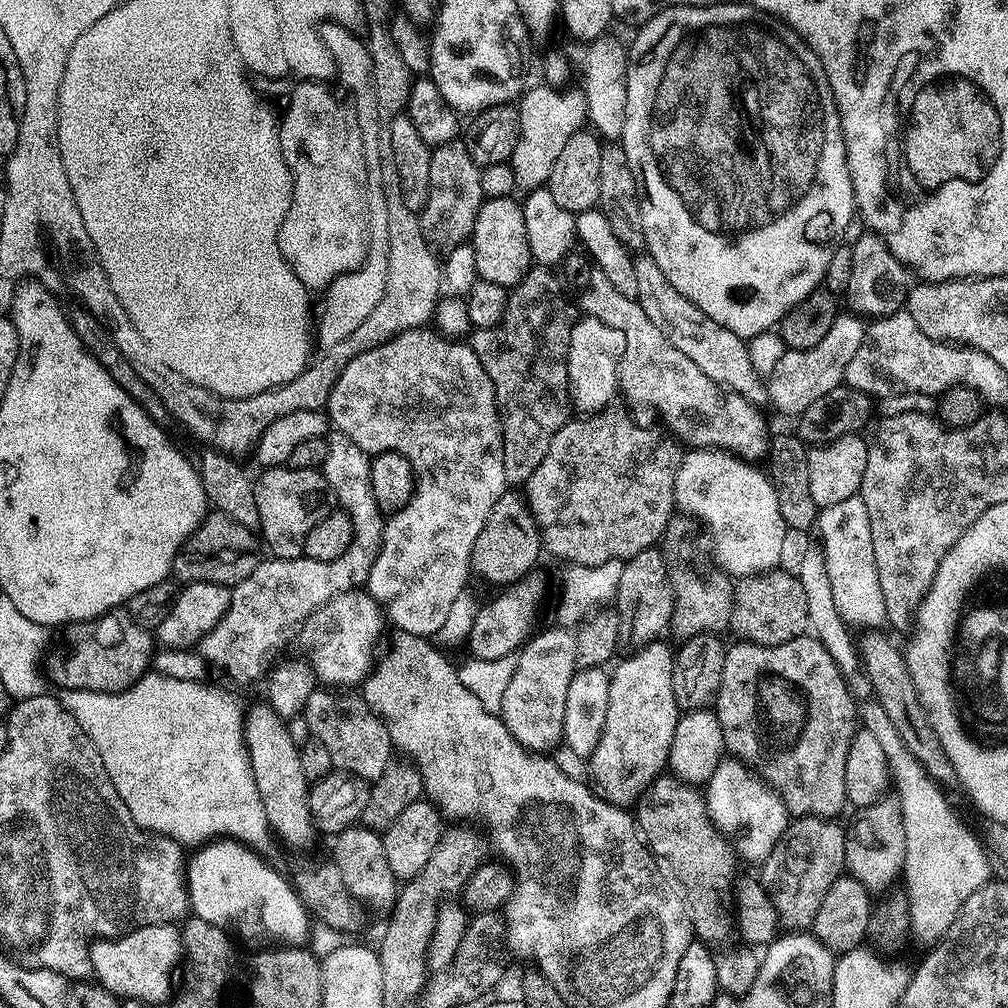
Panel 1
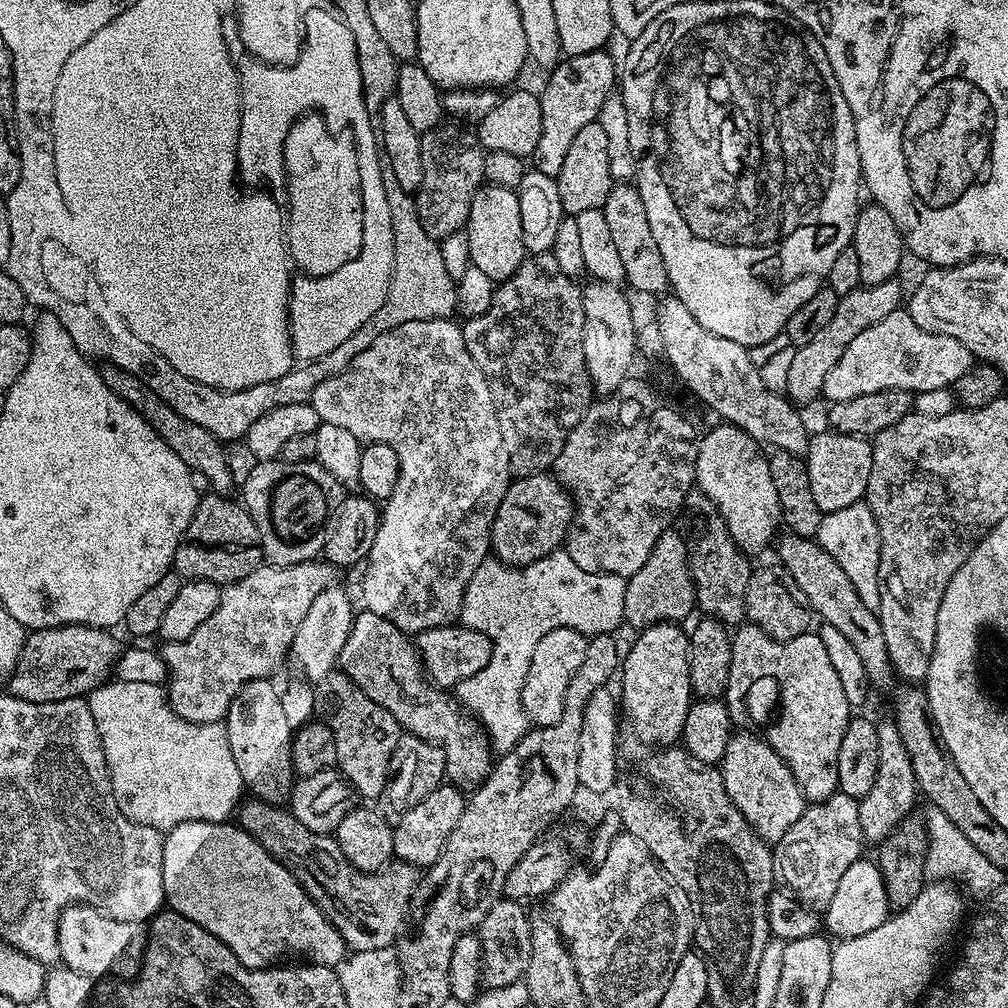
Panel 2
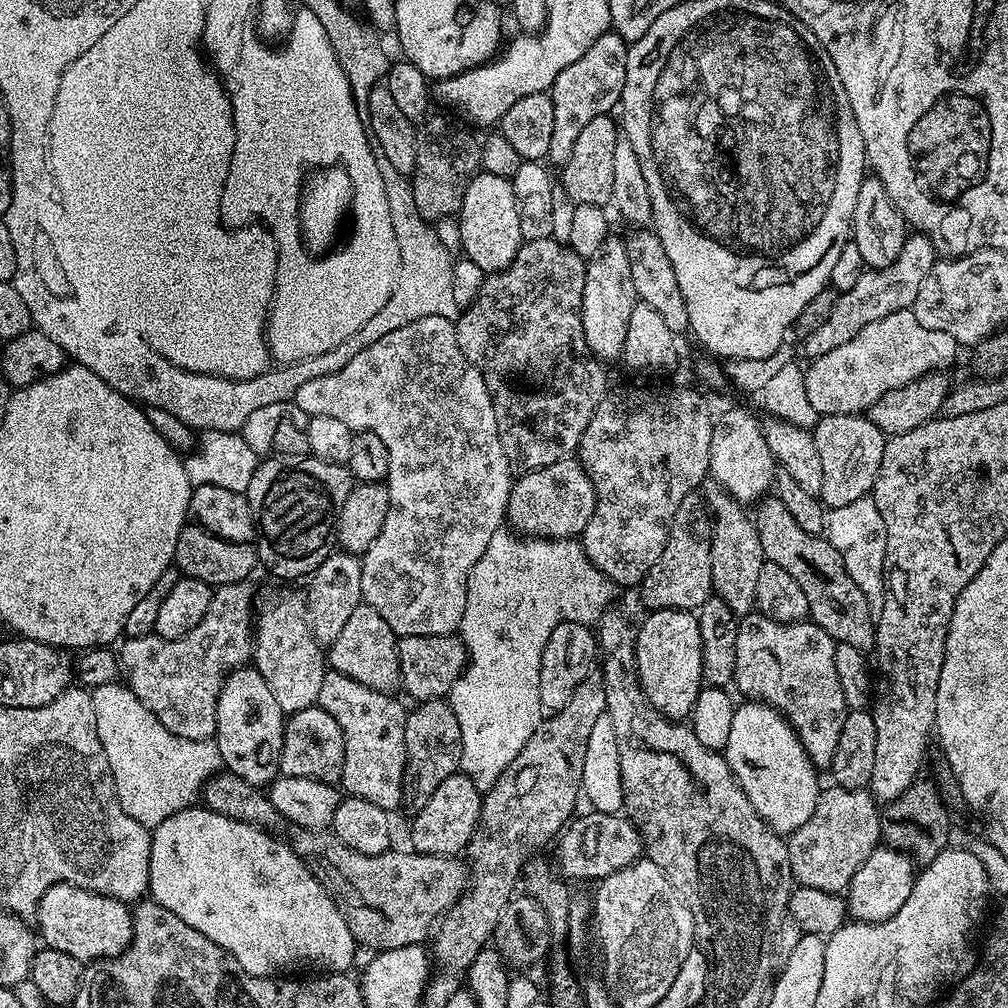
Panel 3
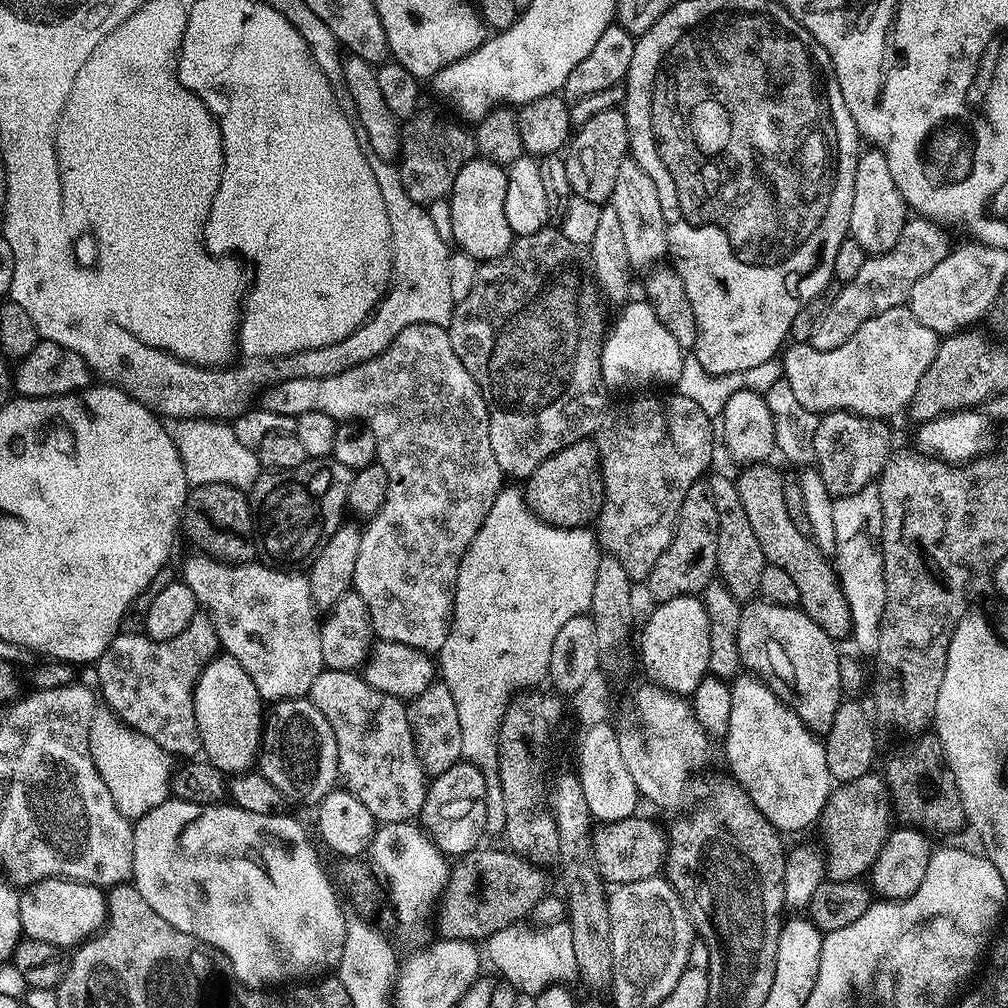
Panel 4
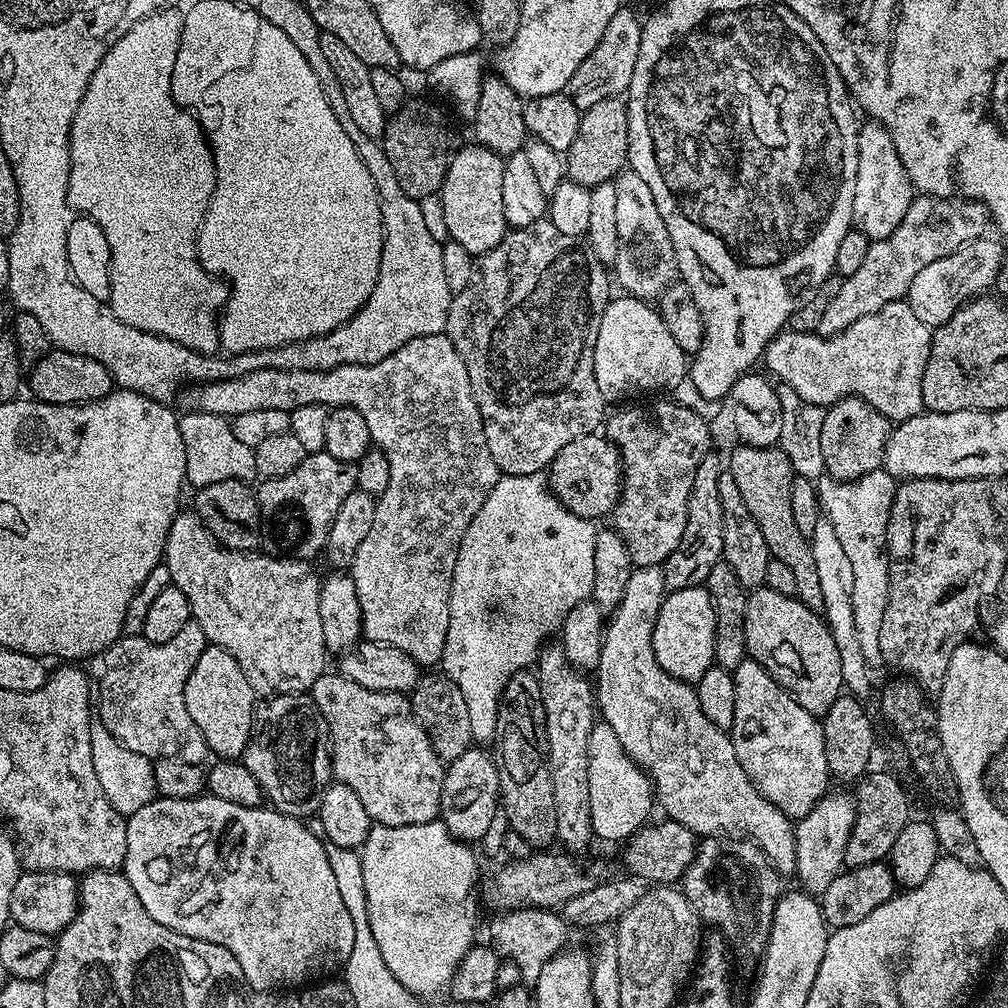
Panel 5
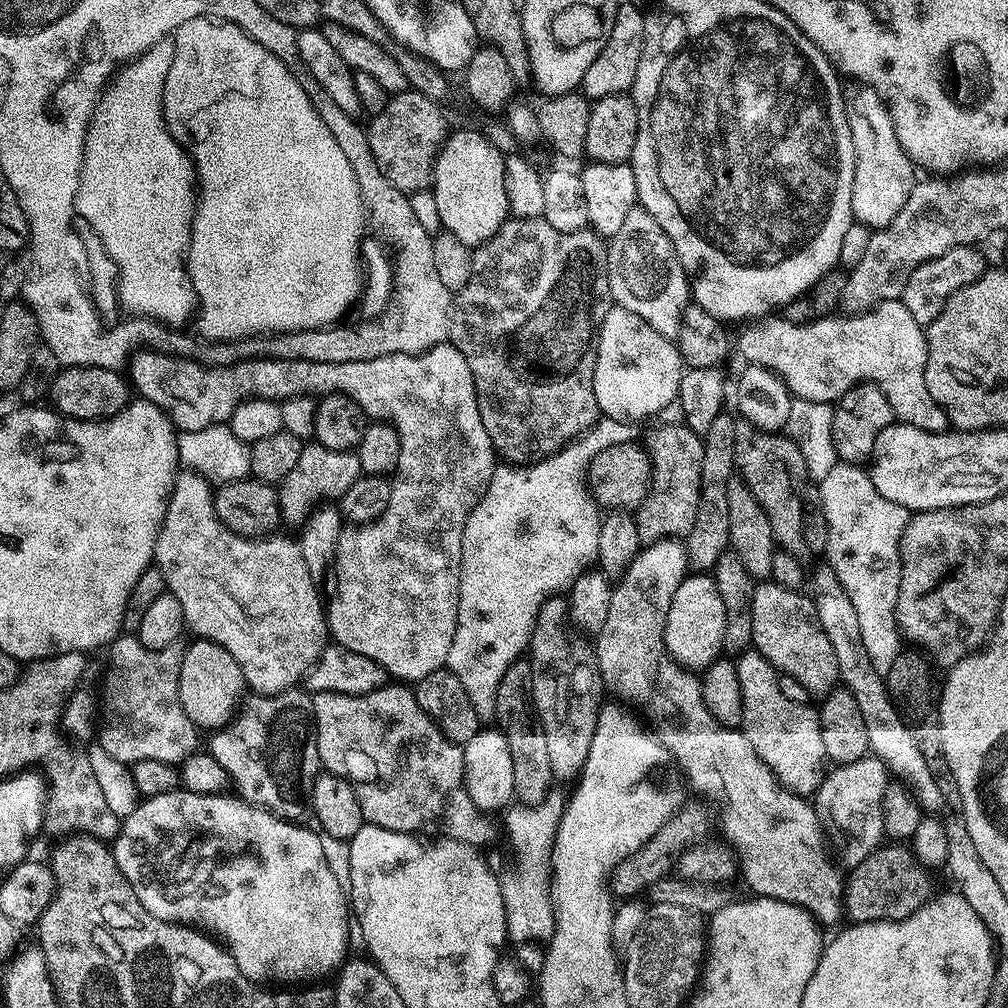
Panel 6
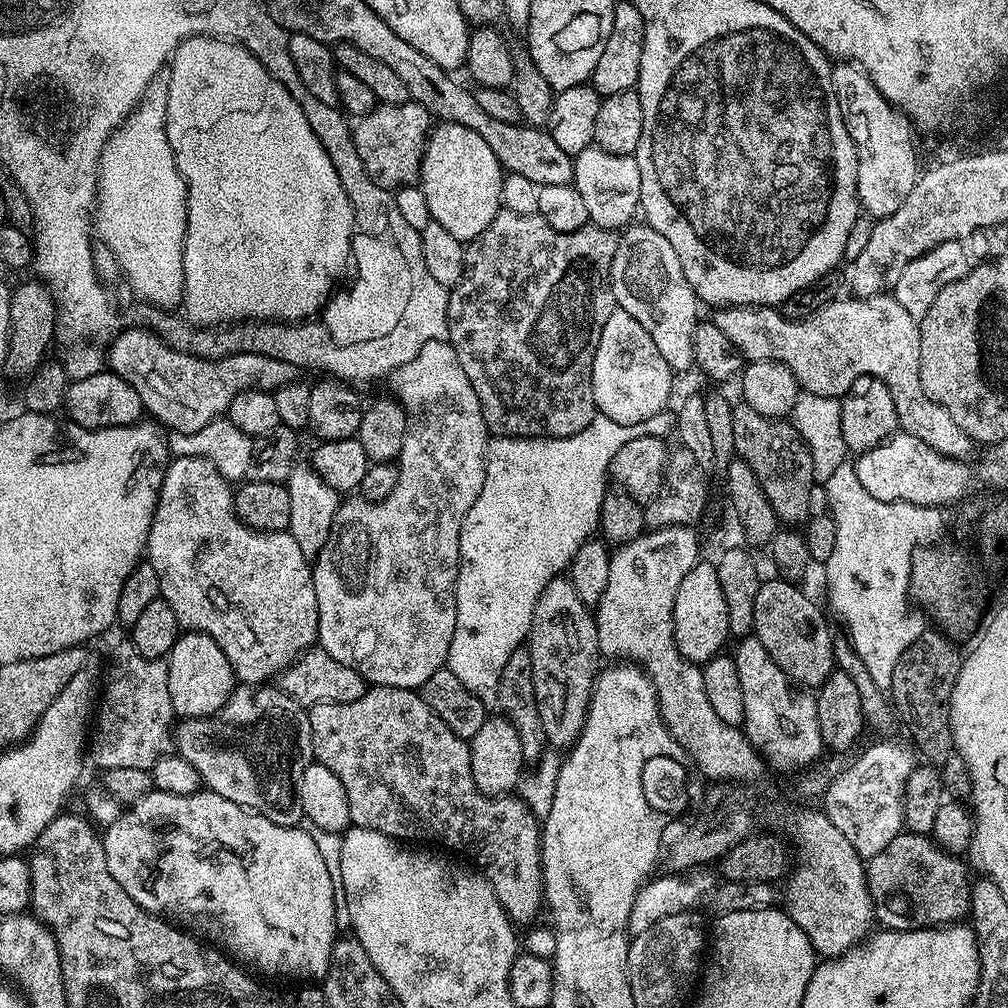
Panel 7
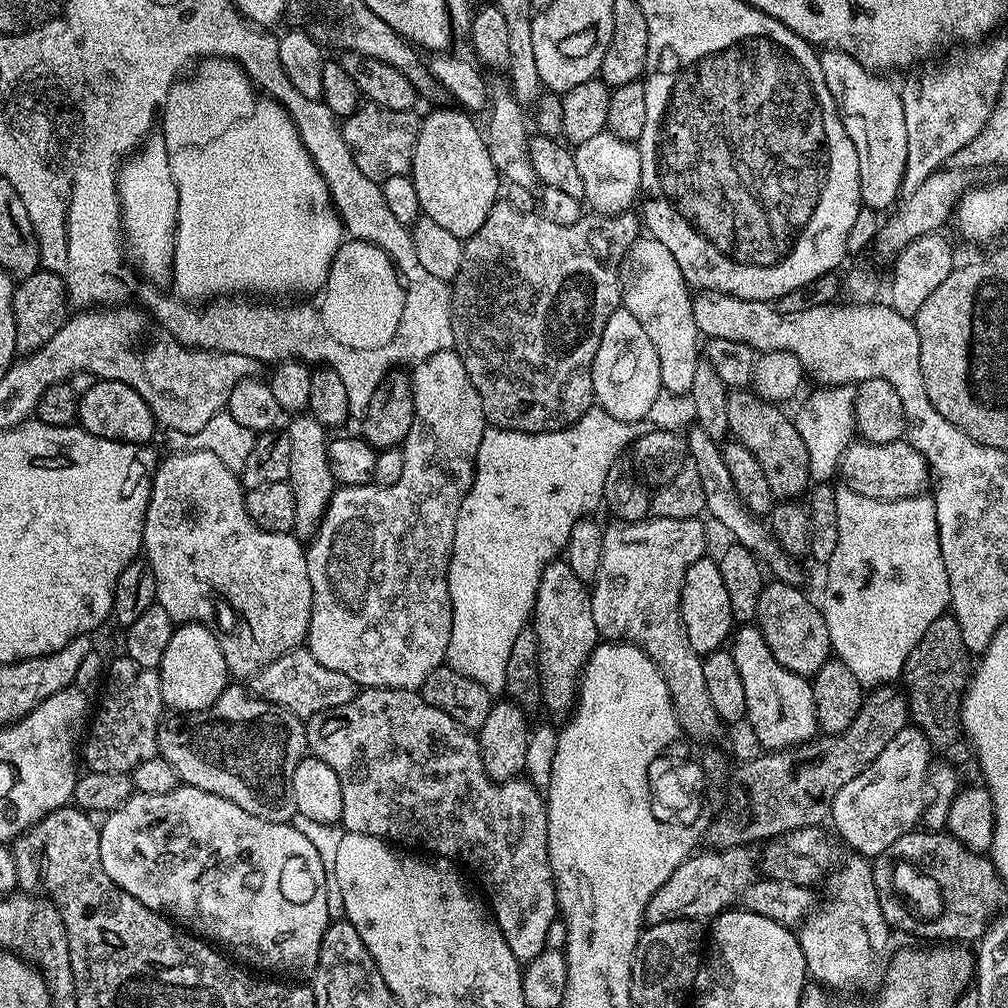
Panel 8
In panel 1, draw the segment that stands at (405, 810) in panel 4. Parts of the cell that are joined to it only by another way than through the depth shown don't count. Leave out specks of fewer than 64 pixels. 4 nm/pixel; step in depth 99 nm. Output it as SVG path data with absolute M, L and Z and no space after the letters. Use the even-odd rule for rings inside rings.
M318 686L314 694L310 694L302 714L306 718L309 737L322 742L322 746L326 746L326 750L329 751L333 769L349 772L371 782L382 778L382 770L386 770L386 766L394 759L394 745L382 717L365 702L363 695L356 693L355 696L352 692L355 691L341 690L336 686Z

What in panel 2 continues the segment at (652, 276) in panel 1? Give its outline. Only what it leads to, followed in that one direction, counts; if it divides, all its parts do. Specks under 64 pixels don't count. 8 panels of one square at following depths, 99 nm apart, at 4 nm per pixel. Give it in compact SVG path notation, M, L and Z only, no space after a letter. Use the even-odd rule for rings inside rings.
M668 294L660 302L661 304L656 308L654 323L658 326L658 334L662 334L664 347L662 356L663 359L668 359L669 366L676 371L685 386L706 407L713 408L720 415L721 421L730 423L746 434L750 434L750 438L754 438L757 444L782 452L807 453L810 431L808 432L807 426L804 425L803 418L796 413L799 412L797 405L793 404L787 395L770 390L766 382L762 382L757 361L752 361L753 353L743 348L738 342L730 342L730 338L718 338L718 334L710 334L710 330L700 325L698 318L694 318L694 314L690 314L690 310L682 306L679 297Z

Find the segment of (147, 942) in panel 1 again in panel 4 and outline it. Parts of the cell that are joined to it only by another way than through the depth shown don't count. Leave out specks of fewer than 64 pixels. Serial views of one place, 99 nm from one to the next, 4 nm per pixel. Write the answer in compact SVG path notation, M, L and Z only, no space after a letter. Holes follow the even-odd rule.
M51 876L48 880L39 880L36 884L27 885L20 892L20 930L30 940L50 942L59 948L72 950L85 940L91 940L104 927L107 918L108 902L105 889L95 888L92 884Z

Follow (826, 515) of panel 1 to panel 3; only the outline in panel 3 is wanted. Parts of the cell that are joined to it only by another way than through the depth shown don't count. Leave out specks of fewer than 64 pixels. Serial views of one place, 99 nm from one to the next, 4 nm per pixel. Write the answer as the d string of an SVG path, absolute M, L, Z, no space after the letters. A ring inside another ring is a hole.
M871 495L857 498L846 506L831 509L826 516L826 539L832 543L834 550L842 554L846 574L854 578L858 590L866 597L866 602L874 610L884 607L886 595L886 522L878 514L878 506Z

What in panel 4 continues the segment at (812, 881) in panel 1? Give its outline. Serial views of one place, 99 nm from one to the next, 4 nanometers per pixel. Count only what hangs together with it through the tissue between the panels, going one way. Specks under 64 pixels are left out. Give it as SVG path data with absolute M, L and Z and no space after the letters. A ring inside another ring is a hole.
M867 772L862 778L845 784L837 783L822 810L818 821L822 847L822 861L827 879L860 880L878 858L890 831L888 819L893 819L894 805L888 795L883 775Z

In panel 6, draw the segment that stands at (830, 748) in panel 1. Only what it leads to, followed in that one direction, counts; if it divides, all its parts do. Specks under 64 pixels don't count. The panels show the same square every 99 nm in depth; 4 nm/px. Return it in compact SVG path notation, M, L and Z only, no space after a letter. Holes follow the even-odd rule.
M771 582L756 584L752 599L752 613L754 614L754 630L752 631L752 648L762 653L776 668L777 672L797 680L808 692L813 692L816 698L823 697L840 684L838 658L834 658L834 646L830 646L830 638L822 630L816 620L816 606L811 595L803 596L803 591L794 588L783 588Z

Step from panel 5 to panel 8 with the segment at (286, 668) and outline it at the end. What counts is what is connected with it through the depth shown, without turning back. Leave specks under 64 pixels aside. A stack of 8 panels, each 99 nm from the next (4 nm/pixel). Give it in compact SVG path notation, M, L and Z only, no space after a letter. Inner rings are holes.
M206 450L197 452L178 452L173 451L172 456L168 456L152 472L152 488L150 489L150 498L144 514L144 543L142 545L143 555L146 557L150 567L154 570L154 582L156 583L156 603L170 614L173 622L208 622L212 616L211 596L217 592L234 611L240 615L241 632L237 636L224 636L220 641L226 666L233 677L245 676L251 678L257 672L274 662L280 656L301 647L308 638L308 626L310 624L310 614L312 613L312 591L310 590L310 574L306 570L306 548L295 535L287 532L267 532L258 528L250 518L246 510L244 501L246 489L240 483L240 477L232 472L223 464L217 456L210 454Z

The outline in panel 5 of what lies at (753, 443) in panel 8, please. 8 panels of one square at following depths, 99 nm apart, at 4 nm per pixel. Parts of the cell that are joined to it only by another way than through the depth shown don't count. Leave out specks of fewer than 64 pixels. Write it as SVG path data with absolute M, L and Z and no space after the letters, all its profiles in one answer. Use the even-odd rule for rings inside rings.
M740 444L733 454L732 461L727 461L726 468L734 474L734 482L742 499L746 502L746 510L754 514L754 522L762 529L766 538L766 546L772 552L772 558L778 562L786 562L790 570L794 570L798 590L796 599L808 608L823 609L822 585L818 582L818 566L814 566L814 554L809 537L798 530L794 522L794 509L790 506L790 490L794 486L797 474L790 464L790 458L778 446L759 448L749 444Z

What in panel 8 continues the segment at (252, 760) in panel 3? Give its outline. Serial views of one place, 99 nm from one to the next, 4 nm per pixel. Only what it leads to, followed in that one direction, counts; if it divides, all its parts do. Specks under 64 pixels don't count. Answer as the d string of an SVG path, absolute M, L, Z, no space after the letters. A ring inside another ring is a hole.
M184 622L173 627L166 652L159 666L160 698L173 713L187 714L206 710L224 692L230 683L221 637L215 636L204 622Z

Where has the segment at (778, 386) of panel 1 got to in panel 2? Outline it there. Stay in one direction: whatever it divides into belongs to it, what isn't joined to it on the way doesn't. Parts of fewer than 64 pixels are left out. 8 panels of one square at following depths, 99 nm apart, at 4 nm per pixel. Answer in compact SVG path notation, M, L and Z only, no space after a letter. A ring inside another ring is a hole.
M893 278L886 282L870 284L855 288L850 294L839 297L834 318L810 342L796 348L794 362L790 365L790 375L786 378L784 392L789 400L797 406L808 404L811 400L820 400L826 376L834 367L834 362L842 358L846 346L866 330L866 326L874 326L874 322L882 322L886 314L897 311L905 299L906 292L900 289L899 279Z

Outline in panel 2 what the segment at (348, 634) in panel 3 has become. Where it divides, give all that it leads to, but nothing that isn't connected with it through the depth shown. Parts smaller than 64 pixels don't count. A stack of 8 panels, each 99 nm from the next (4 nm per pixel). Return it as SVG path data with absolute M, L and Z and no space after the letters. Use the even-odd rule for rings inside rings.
M367 610L357 611L350 638L346 638L346 646L342 646L338 668L352 679L366 698L374 698L382 710L390 710L404 732L439 744L446 758L446 776L451 783L479 786L488 777L494 763L494 749L488 733L445 689L425 676L415 643L402 629L394 626L394 622Z

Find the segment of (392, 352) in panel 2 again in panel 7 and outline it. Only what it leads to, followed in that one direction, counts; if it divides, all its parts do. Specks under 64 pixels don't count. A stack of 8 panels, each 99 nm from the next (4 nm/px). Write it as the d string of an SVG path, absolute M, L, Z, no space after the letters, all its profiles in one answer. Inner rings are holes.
M143 326L117 332L109 344L112 345L106 348L106 364L110 371L138 390L145 413L153 421L182 434L194 434L194 430L202 430L202 426L221 419L238 394L249 390L277 392L298 378L294 365L266 358L266 354L234 354L221 360L203 360L179 352L157 332ZM435 340L422 346L420 353L410 362L393 367L391 395L400 401L408 415L408 433L406 442L400 451L398 461L398 486L390 490L385 500L368 502L363 506L361 516L347 516L341 514L334 518L330 538L326 538L326 546L312 564L312 577L314 578L314 594L318 598L318 634L316 639L318 647L324 651L334 662L342 662L342 666L350 666L362 674L369 685L379 686L385 684L391 688L423 689L426 678L448 663L450 642L454 638L456 625L456 583L460 569L460 531L462 522L482 494L482 482L486 482L486 458L488 457L488 441L490 433L486 422L482 418L482 406L478 402L478 394L474 394L474 386L470 386L470 378L466 378L466 370L462 370L462 362L458 362L458 354L452 345Z

